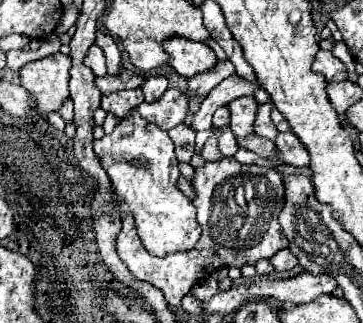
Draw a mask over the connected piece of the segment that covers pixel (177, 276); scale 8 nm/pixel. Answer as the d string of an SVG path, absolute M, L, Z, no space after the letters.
M236 159L206 161L202 167L194 169L190 185L196 193L192 203L202 227L200 241L192 251L170 253L164 257L150 255L136 235L132 213L120 213L122 229L116 239L120 259L136 279L160 289L170 307L178 307L190 287L202 281L202 277L210 277L218 267L240 269L242 265L254 265L260 259L270 259L274 253L288 247L288 239L278 225L278 213L284 205L284 185L276 169L242 165Z

